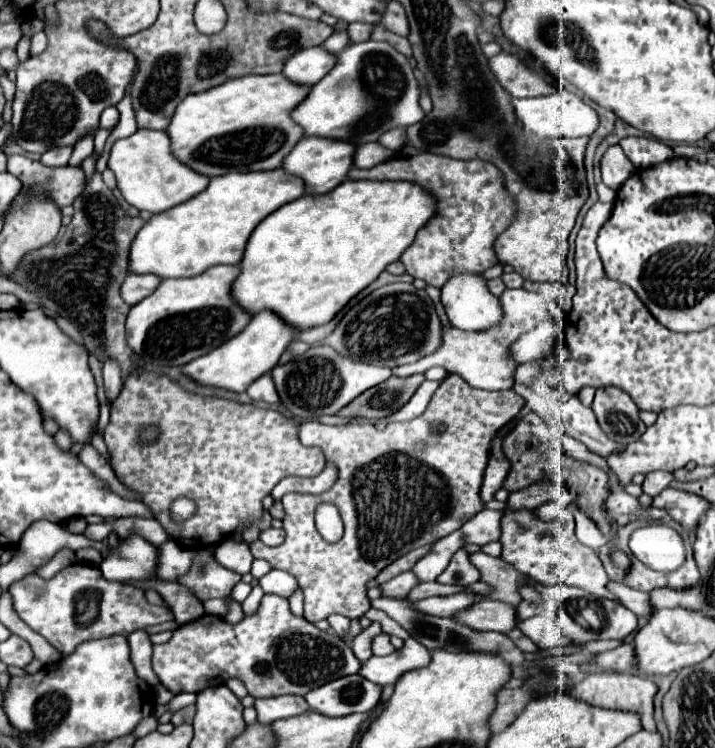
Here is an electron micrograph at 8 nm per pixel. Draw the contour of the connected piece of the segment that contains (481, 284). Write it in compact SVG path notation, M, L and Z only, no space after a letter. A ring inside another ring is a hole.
M458 272L456 276L450 276L450 280L440 288L442 290L442 304L446 308L448 320L452 326L460 330L482 330L488 326L494 326L502 318L500 300L494 298L494 294L486 286L486 278L482 274L470 274L470 272Z

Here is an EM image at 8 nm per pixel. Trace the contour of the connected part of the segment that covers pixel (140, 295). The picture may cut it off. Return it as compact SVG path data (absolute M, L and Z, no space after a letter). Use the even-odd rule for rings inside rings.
M128 274L122 288L120 288L120 296L128 306L134 306L140 300L144 300L146 296L150 296L156 290L158 284L160 284L158 276L134 276L134 274Z

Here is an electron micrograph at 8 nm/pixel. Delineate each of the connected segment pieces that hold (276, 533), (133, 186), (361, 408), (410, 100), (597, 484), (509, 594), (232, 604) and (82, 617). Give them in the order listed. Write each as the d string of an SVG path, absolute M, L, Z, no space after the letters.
M268 528L260 534L260 540L266 544L266 546L278 546L282 544L284 540L284 530L276 530L276 528Z
M136 130L132 136L116 140L110 152L108 168L116 174L118 188L122 190L126 202L152 214L190 200L210 182L210 178L198 176L198 172L190 172L190 168L184 168L184 164L178 164L178 160L170 156L170 140L162 130Z
M414 374L408 378L390 376L386 382L366 390L362 396L354 398L346 408L342 408L342 416L358 416L358 418L386 418L400 410L418 386L424 382L424 374Z
M366 40L360 44L350 44L338 54L336 66L310 88L308 96L290 112L292 120L302 126L304 136L320 136L330 140L344 140L354 146L362 146L368 142L376 142L382 134L404 128L410 124L420 122L426 114L418 104L418 82L414 78L414 72L408 64L408 58L400 54L396 48L392 48L388 42L374 42Z
M572 460L572 470L570 470L570 480L566 480L566 486L570 492L574 492L574 506L582 510L588 518L600 526L604 534L610 532L608 522L602 518L602 506L604 506L604 496L606 492L606 476L598 472L594 466L586 462Z
M484 552L470 554L470 562L482 572L482 580L488 582L490 586L494 586L494 592L490 594L490 598L494 598L498 602L506 602L514 608L522 602L522 596L518 590L520 590L520 586L530 584L522 572L518 572L514 566L506 564L502 558L494 558Z
M230 596L226 598L226 604L228 604L228 622L238 622L244 616L242 606L236 600L232 600Z
M72 564L58 572L52 580L42 580L38 574L24 576L10 584L14 610L38 634L42 634L60 654L70 654L80 642L92 638L108 638L114 634L128 636L134 630L172 620L172 612L162 606L152 606L142 588L108 582L100 568L90 564Z

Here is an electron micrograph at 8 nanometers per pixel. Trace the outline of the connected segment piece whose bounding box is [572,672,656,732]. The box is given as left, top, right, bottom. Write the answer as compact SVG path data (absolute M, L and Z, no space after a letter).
M598 672L588 674L582 682L578 682L572 688L572 696L576 700L582 700L590 706L606 708L606 710L622 710L622 712L636 712L640 716L640 724L644 730L654 732L656 724L652 720L652 700L656 694L656 684L648 676L640 674L618 674L618 672Z

